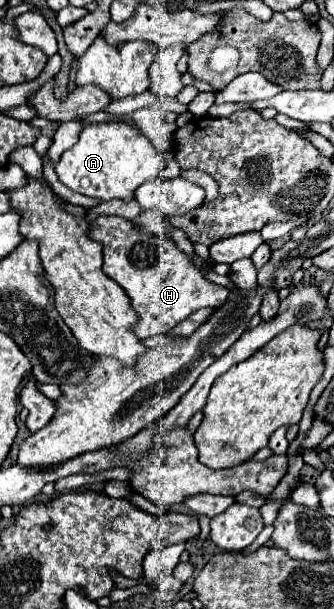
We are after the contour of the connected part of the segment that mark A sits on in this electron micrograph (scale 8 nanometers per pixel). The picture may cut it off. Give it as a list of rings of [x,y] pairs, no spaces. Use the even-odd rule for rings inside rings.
[[[104,122],[84,126],[76,146],[62,154],[56,174],[70,190],[108,202],[114,198],[132,200],[134,190],[146,180],[152,180],[152,176],[158,176],[162,168],[162,154],[136,126],[126,122]]]

